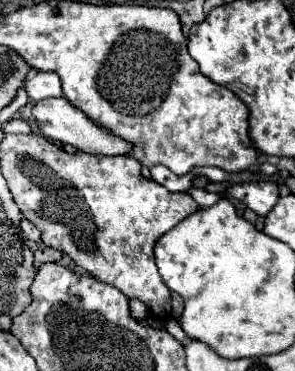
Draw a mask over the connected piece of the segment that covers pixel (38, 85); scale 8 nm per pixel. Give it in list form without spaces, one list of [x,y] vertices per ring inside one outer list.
[[[38,72],[32,78],[26,80],[26,92],[32,102],[40,102],[44,98],[52,96],[62,96],[62,84],[58,74],[54,72]]]

